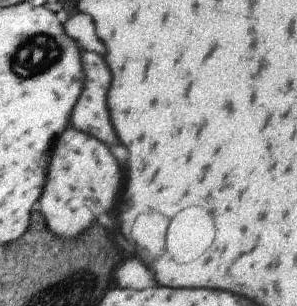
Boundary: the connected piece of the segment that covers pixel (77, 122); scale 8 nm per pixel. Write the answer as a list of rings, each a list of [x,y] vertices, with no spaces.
[[[83,52],[83,70],[85,70],[85,84],[83,96],[79,96],[79,104],[75,104],[75,112],[71,114],[71,124],[77,130],[89,132],[99,136],[103,142],[117,142],[105,94],[111,84],[111,72],[103,58],[93,52]]]

